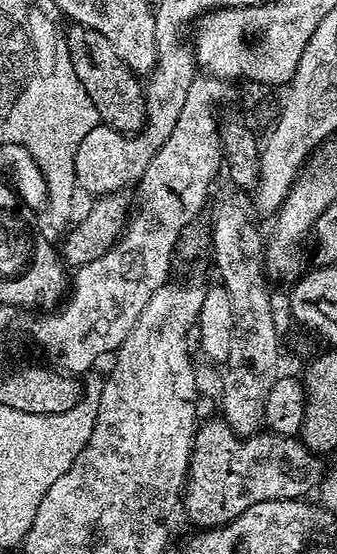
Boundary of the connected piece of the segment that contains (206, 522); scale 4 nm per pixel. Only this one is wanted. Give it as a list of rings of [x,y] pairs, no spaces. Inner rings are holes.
[[[214,416],[196,427],[193,436],[193,451],[189,454],[189,477],[185,479],[183,491],[183,514],[197,525],[197,528],[216,528],[226,526],[235,520],[251,504],[263,500],[287,500],[288,498],[305,498],[308,490],[316,491],[318,479],[313,479],[317,470],[318,459],[313,451],[307,449],[300,437],[285,438],[282,434],[258,432],[250,438],[240,438],[224,418]]]

